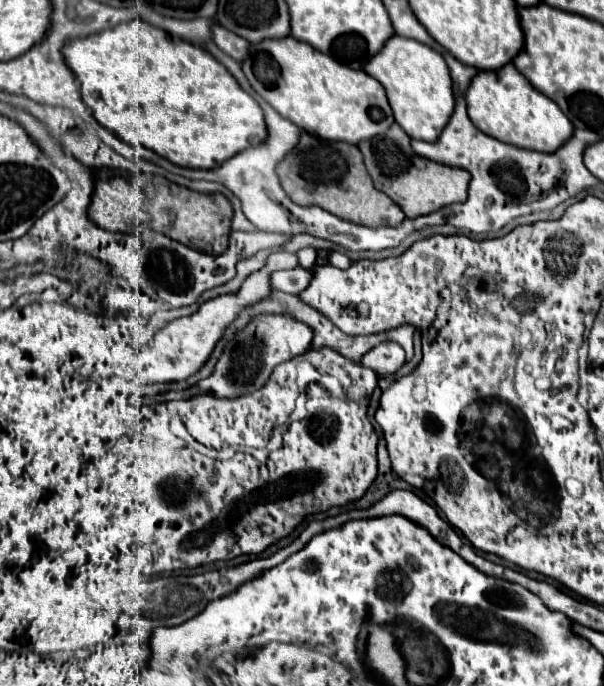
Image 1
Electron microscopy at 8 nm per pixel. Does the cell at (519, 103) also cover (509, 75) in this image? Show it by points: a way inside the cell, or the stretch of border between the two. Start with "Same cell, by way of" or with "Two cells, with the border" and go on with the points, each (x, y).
Same cell, by way of (518, 91)

